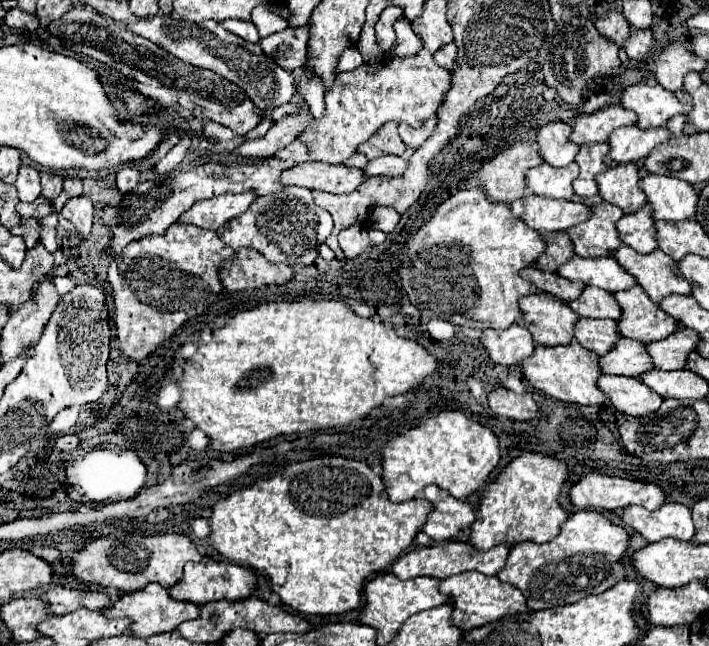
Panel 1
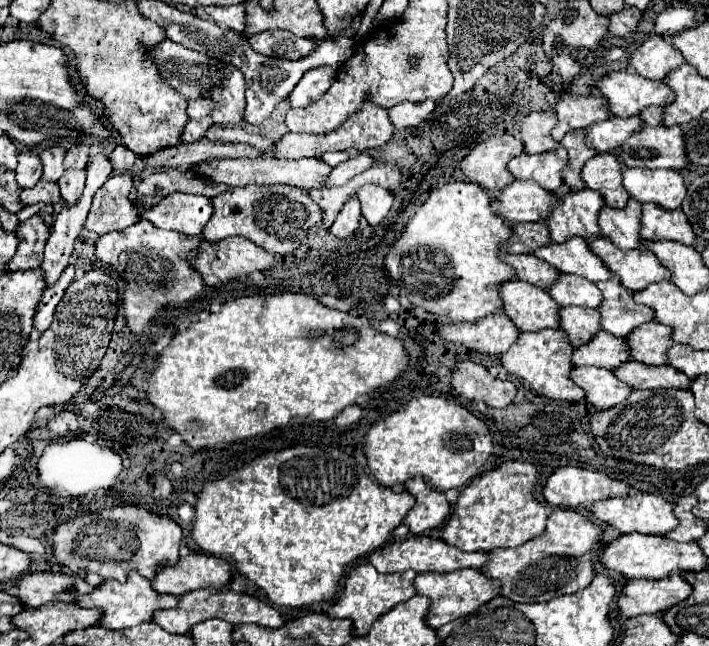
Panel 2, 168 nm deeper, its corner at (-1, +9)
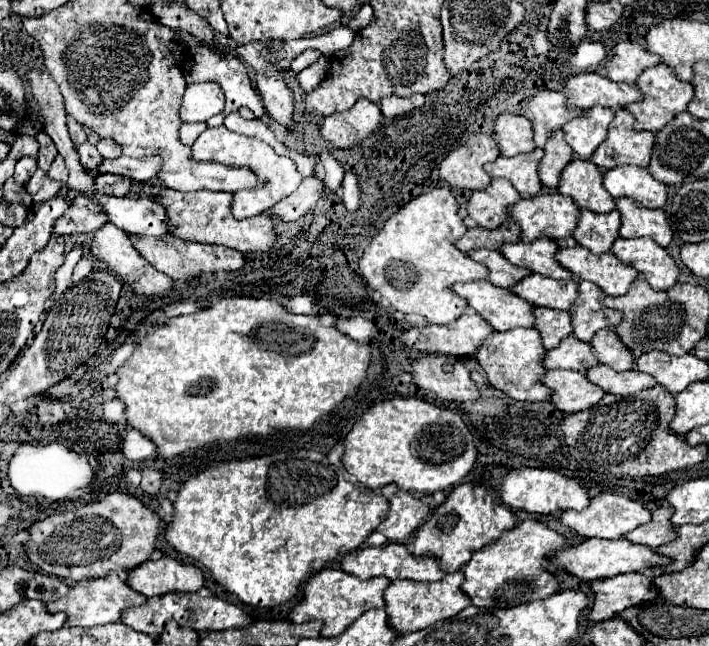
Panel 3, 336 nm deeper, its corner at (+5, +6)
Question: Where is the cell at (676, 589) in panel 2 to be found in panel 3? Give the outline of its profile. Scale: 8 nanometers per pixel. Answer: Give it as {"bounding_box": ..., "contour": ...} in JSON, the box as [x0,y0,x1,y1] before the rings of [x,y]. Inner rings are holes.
{"bounding_box":[587,573,657,621],"contour":[[[623,573],[609,579],[589,581],[591,591],[595,593],[591,611],[587,615],[589,621],[605,621],[625,607],[639,605],[643,601],[655,599],[657,591],[653,591],[653,581],[643,573]]]}

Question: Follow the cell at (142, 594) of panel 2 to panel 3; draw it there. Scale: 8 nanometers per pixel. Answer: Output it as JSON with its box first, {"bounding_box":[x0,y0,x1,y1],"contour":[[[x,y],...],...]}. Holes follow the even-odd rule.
{"bounding_box":[47,571,147,627],"contour":[[[109,571],[105,577],[101,579],[89,579],[89,581],[77,581],[73,587],[69,587],[67,595],[47,603],[47,611],[49,613],[65,613],[67,615],[67,625],[77,625],[77,627],[95,627],[95,625],[105,625],[105,623],[115,623],[121,619],[121,611],[125,607],[135,607],[135,605],[143,605],[147,601],[147,597],[143,597],[141,593],[135,593],[125,581],[121,581],[117,577],[115,571]]]}

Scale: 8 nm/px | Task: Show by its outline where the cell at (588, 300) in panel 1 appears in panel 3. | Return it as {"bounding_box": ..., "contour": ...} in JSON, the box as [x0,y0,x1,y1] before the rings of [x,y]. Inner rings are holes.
{"bounding_box":[509,275,577,309],"contour":[[[527,275],[509,287],[509,291],[529,301],[531,305],[549,309],[569,309],[573,305],[573,299],[577,299],[577,285],[573,281],[557,281],[543,275]]]}

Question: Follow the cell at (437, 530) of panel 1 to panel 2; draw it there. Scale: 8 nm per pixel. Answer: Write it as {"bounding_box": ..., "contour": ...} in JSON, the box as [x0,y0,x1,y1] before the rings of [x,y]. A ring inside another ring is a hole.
{"bounding_box":[403,476,451,536],"contour":[[[419,476],[407,482],[407,490],[415,496],[415,506],[403,520],[403,524],[409,526],[411,534],[419,536],[441,528],[451,514],[451,504],[447,502],[445,494],[431,490]]]}

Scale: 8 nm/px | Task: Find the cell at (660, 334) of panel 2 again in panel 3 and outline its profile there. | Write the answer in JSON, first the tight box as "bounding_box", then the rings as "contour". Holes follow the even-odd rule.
{"bounding_box":[589,329,633,371],"contour":[[[601,329],[593,335],[593,339],[589,341],[597,361],[601,365],[607,365],[615,371],[631,371],[633,369],[633,353],[629,349],[625,349],[625,345],[621,345],[621,341],[617,339],[617,335],[613,335],[613,331],[609,329]]]}

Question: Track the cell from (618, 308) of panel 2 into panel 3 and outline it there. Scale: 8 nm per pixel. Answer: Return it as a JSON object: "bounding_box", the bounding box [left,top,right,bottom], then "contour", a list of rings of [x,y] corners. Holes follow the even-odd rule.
{"bounding_box":[567,281,621,341],"contour":[[[589,281],[579,283],[579,297],[567,311],[571,315],[573,337],[577,337],[579,341],[587,341],[589,337],[593,337],[595,331],[619,323],[621,313],[605,307],[601,299],[603,295],[601,291],[597,291],[597,287],[593,287],[593,283]]]}

